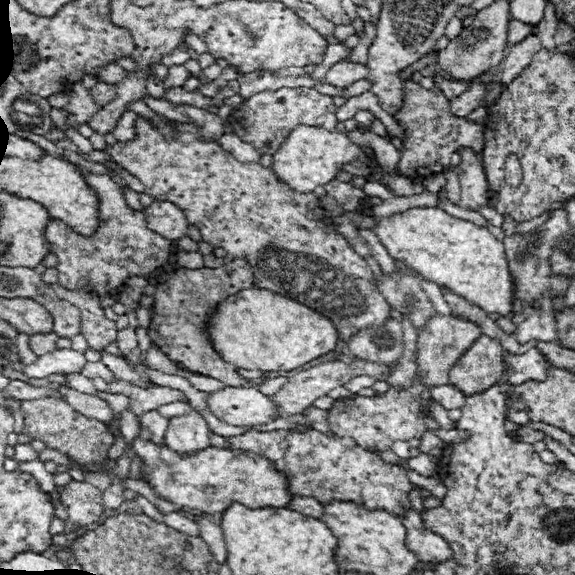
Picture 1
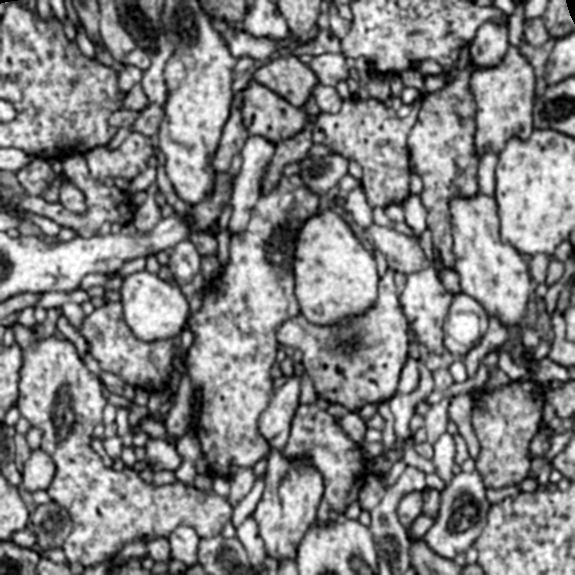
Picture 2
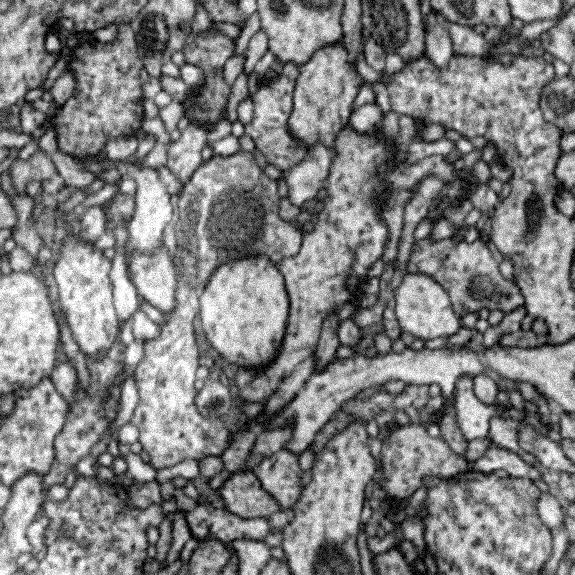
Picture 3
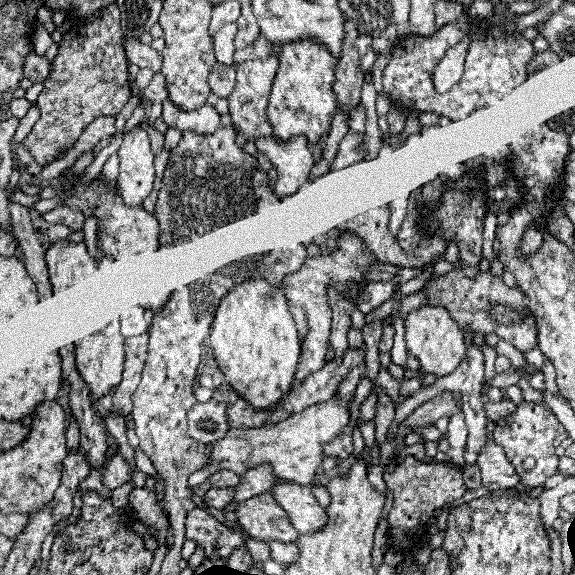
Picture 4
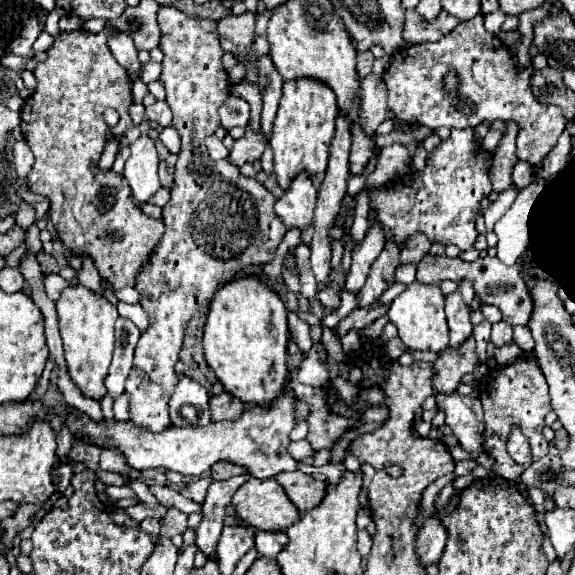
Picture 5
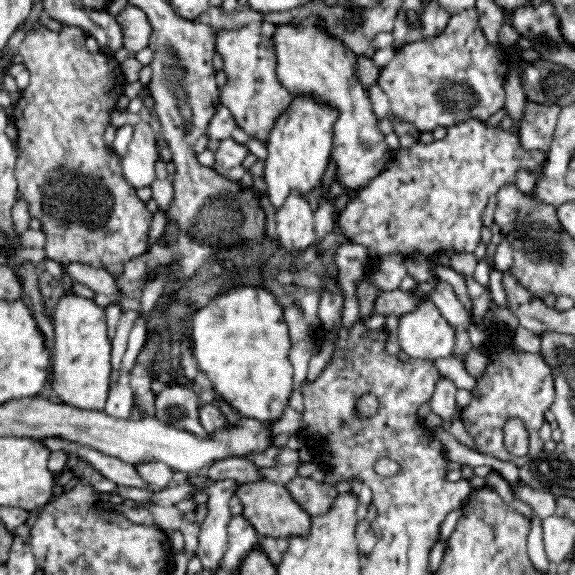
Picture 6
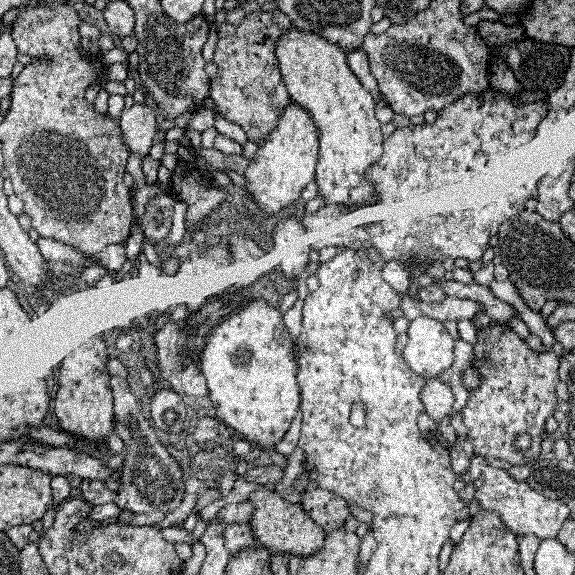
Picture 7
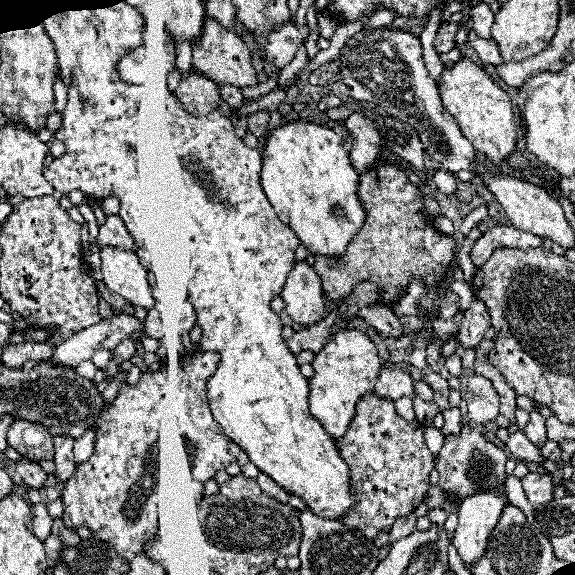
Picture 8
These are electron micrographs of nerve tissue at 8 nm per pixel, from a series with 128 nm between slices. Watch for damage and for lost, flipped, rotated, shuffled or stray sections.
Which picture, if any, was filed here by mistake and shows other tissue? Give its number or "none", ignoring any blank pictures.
none

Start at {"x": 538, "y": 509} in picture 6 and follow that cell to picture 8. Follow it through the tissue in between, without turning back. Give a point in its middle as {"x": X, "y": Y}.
{"x": 11, "y": 157}

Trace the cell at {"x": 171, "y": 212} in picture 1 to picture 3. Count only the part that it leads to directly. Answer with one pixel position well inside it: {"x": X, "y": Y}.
{"x": 305, "y": 181}

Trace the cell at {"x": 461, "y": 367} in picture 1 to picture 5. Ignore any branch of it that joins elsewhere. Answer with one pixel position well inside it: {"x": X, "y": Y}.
{"x": 261, "y": 503}

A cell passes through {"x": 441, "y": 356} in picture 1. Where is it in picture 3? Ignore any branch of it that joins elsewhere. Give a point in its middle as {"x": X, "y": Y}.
{"x": 280, "y": 476}

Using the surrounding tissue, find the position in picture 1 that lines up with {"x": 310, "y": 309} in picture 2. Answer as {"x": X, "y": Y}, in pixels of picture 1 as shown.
{"x": 259, "y": 301}

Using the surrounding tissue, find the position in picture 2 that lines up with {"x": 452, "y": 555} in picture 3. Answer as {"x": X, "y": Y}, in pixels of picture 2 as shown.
{"x": 68, "y": 63}

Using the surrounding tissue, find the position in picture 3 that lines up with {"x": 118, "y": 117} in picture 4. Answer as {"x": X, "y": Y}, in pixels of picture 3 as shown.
{"x": 127, "y": 135}

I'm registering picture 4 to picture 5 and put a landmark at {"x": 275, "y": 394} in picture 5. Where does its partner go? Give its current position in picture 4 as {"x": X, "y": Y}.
{"x": 285, "y": 415}

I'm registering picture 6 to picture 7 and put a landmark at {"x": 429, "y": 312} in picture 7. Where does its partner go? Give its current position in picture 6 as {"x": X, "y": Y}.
{"x": 427, "y": 307}

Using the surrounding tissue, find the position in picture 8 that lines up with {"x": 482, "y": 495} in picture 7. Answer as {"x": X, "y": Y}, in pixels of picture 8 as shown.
{"x": 40, "y": 155}

